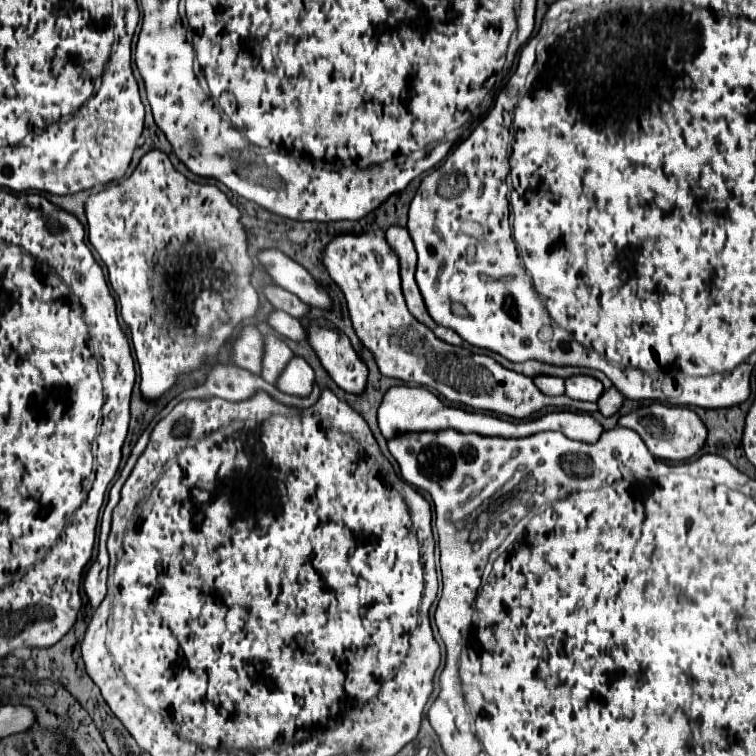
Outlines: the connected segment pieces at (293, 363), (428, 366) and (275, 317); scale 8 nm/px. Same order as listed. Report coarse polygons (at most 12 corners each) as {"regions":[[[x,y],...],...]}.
{"regions":[[[303,357],[289,359],[275,387],[307,397],[315,375]],[[381,229],[341,233],[323,267],[379,373],[525,419],[597,405],[537,391],[449,345],[405,307]],[[271,311],[267,323],[283,337],[305,341],[299,319]]]}

